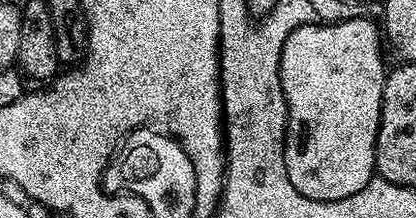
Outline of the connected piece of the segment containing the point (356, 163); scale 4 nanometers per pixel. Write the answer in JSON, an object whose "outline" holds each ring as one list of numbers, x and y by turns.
{"outline":[[344,19,341,23,307,23,290,37,286,37,286,45,282,45,282,57,280,58,280,84,288,110,288,127,284,130,284,168,290,177,290,185,298,189,298,193,307,199,314,201,332,202,342,201,358,193,376,175,376,138,378,137,378,125,380,124,380,102,382,101,382,89,384,88,384,76,386,66,380,56,380,39,382,43,382,31,368,19]]}

